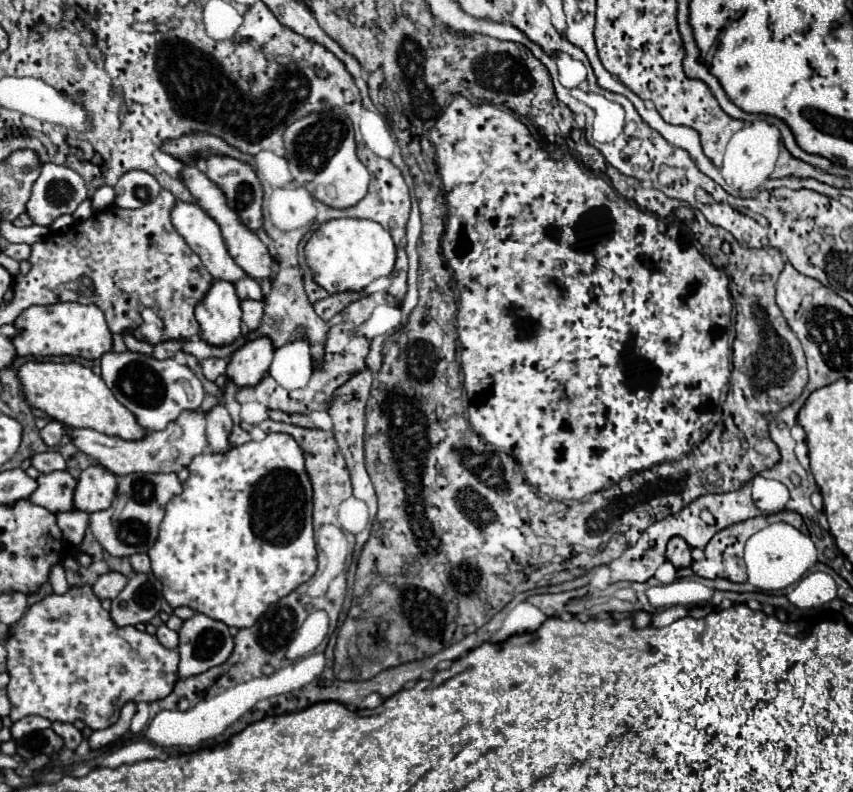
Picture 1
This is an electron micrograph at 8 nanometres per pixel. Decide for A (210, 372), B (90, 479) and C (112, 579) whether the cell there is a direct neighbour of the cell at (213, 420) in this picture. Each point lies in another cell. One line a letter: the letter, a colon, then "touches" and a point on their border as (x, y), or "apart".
A: apart
B: apart
C: apart

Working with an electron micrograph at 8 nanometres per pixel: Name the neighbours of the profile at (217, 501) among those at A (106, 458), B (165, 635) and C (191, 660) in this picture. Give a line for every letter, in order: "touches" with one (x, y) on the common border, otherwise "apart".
A: touches (191, 462)
B: apart
C: touches (214, 619)

